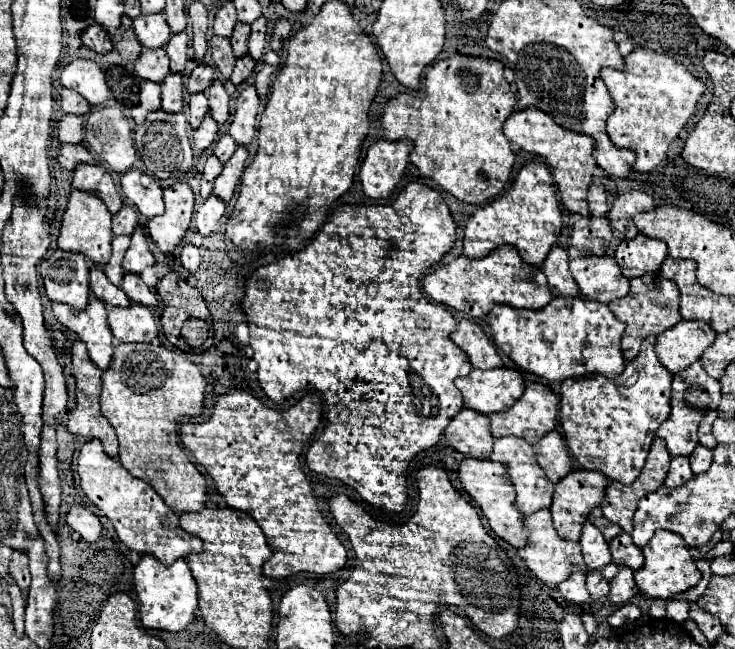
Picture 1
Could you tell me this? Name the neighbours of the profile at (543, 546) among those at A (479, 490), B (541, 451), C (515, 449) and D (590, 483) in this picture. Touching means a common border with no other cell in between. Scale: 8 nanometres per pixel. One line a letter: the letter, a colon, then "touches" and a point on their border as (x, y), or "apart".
A: touches (526, 531)
B: apart
C: touches (537, 510)
D: touches (557, 531)

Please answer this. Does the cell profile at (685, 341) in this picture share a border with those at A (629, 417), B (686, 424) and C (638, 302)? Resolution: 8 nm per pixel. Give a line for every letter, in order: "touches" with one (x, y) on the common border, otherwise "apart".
A: touches (660, 362)
B: touches (685, 367)
C: touches (669, 327)

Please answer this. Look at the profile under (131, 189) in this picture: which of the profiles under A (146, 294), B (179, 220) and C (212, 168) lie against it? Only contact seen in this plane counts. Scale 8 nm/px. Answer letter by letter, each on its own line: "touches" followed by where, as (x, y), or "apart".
A: apart
B: touches (164, 207)
C: apart

